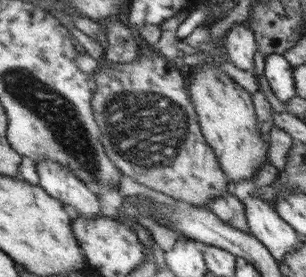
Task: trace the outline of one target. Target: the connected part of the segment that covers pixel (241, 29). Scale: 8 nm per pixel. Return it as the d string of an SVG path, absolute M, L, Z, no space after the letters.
M247 22L233 23L224 36L229 60L242 71L253 72L253 55L258 49L258 44L256 43L254 32L248 26Z

